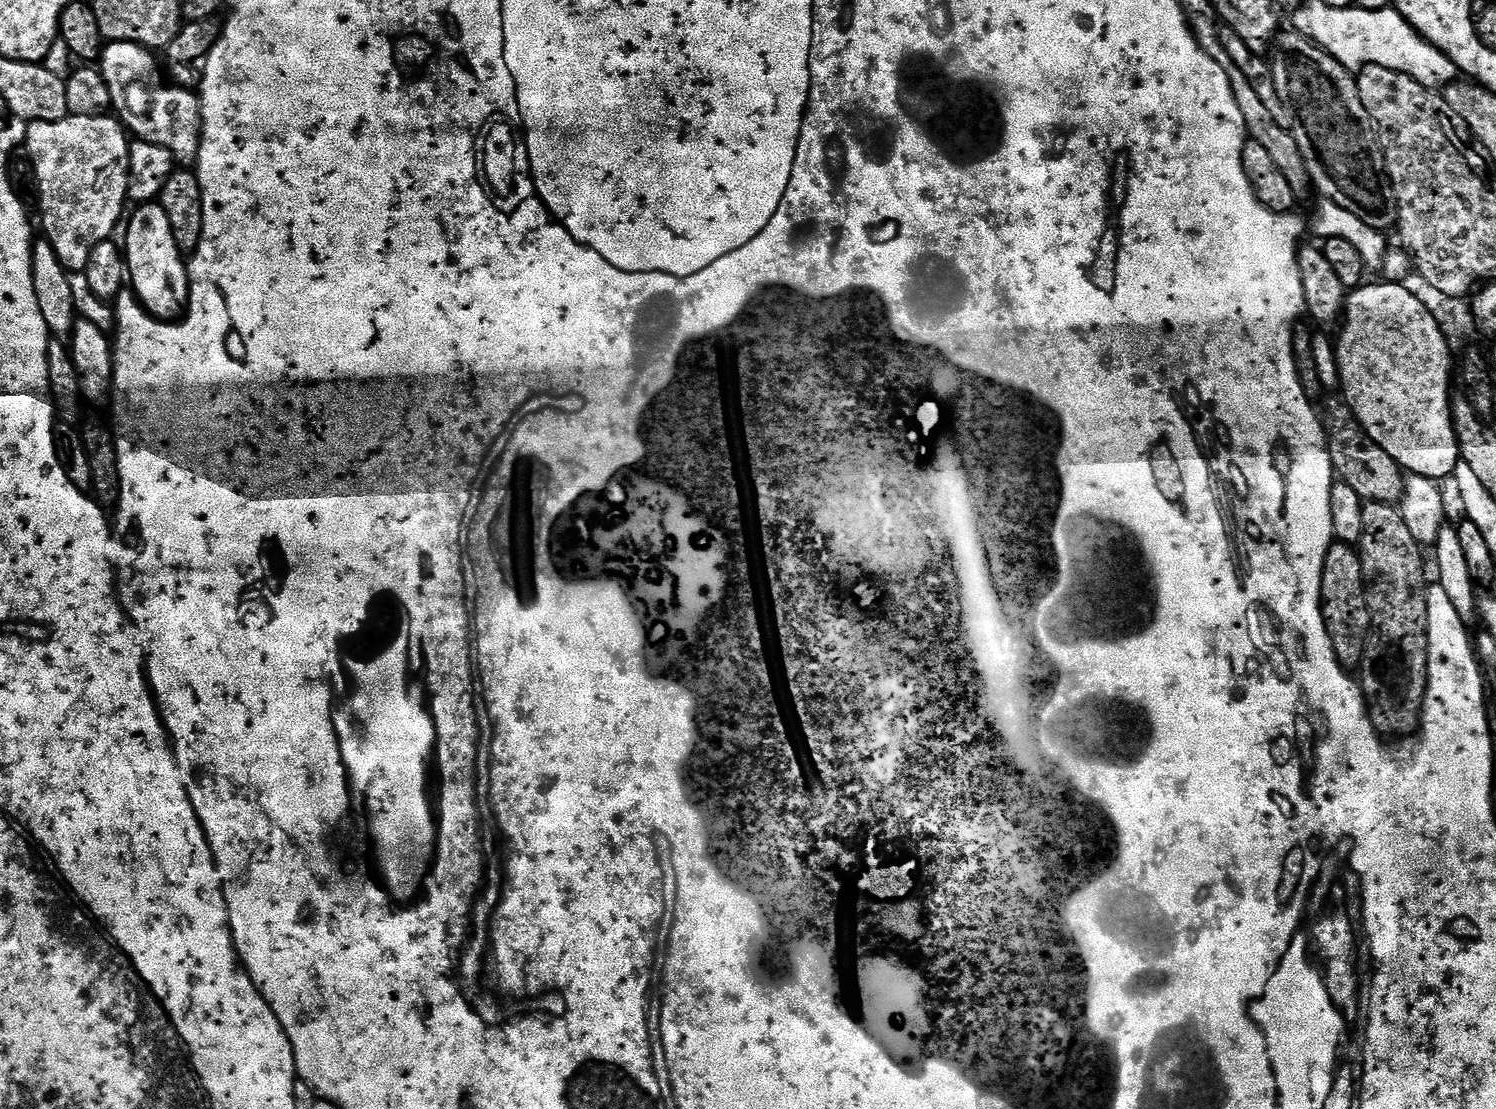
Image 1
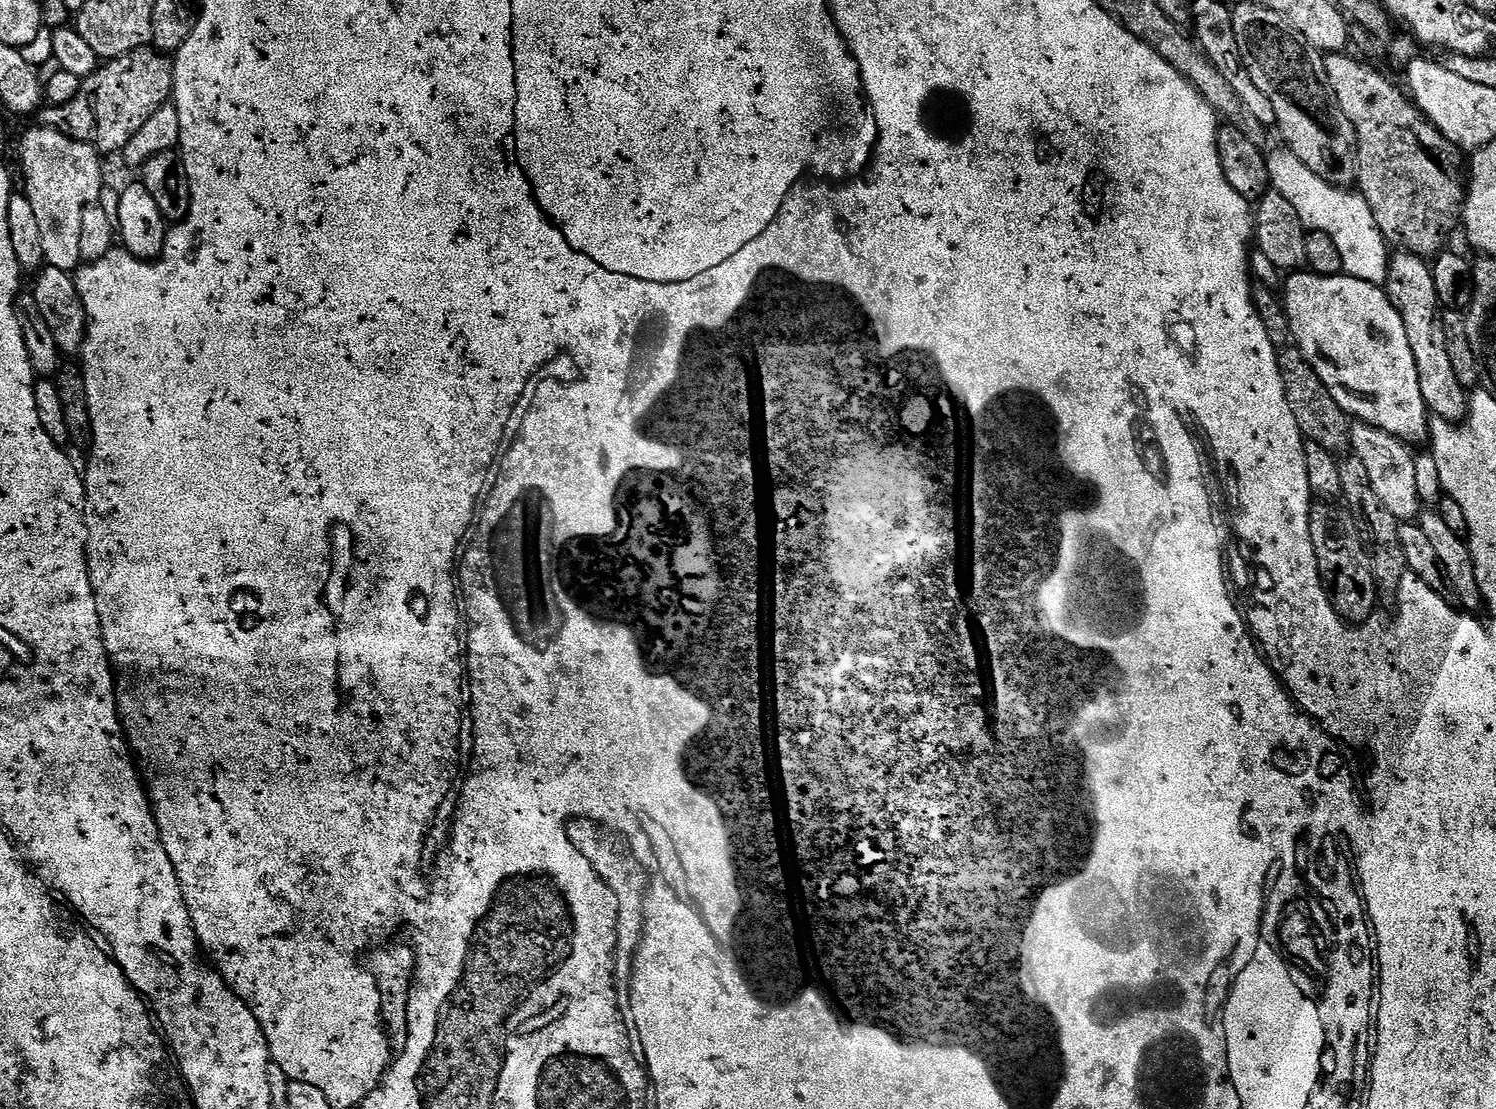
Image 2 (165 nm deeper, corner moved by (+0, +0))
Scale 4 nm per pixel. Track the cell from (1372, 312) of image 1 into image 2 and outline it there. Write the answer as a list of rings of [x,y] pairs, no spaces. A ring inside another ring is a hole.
[[[1296,270],[1283,281],[1282,295],[1284,294],[1284,316],[1288,319],[1288,328],[1296,339],[1295,347],[1298,349],[1304,361],[1316,371],[1318,378],[1326,386],[1328,393],[1338,402],[1342,411],[1349,417],[1355,418],[1361,424],[1369,424],[1371,428],[1380,428],[1386,434],[1398,437],[1409,446],[1417,446],[1429,439],[1430,436],[1430,409],[1428,403],[1422,398],[1422,386],[1418,374],[1418,366],[1415,362],[1414,350],[1410,346],[1410,338],[1406,338],[1406,326],[1402,322],[1400,311],[1392,305],[1392,300],[1387,291],[1379,284],[1371,284],[1368,281],[1360,281],[1356,277],[1339,274],[1337,276],[1320,276],[1313,270]]]

